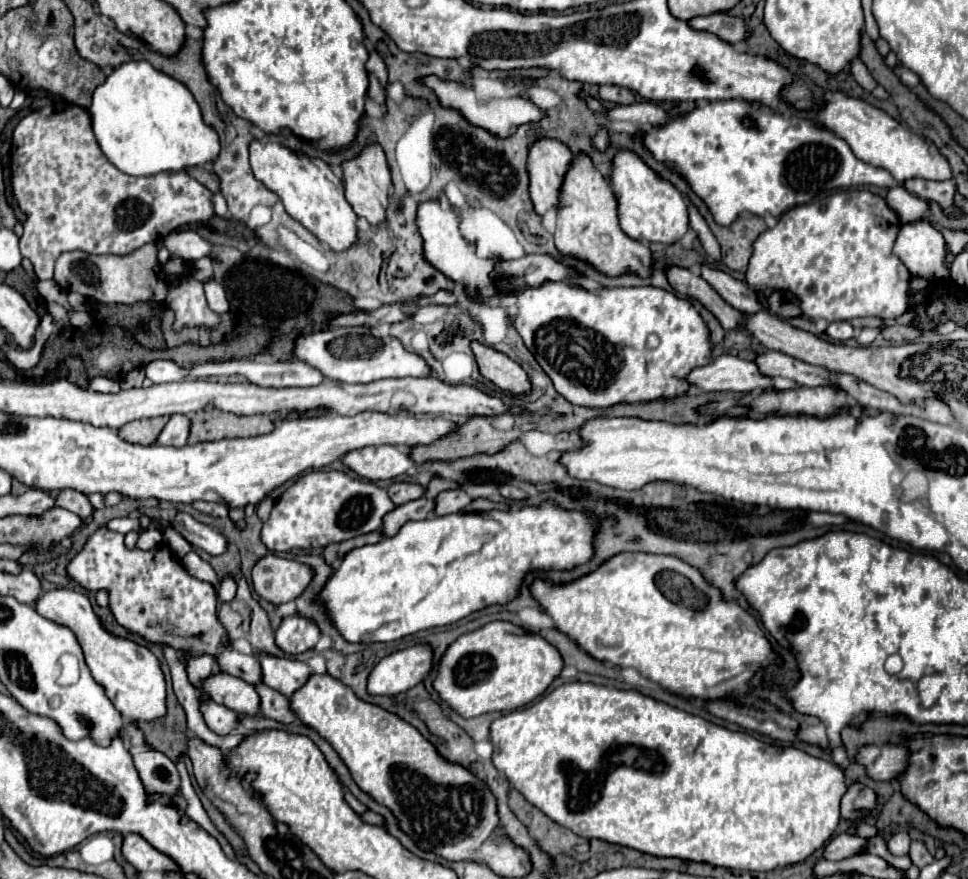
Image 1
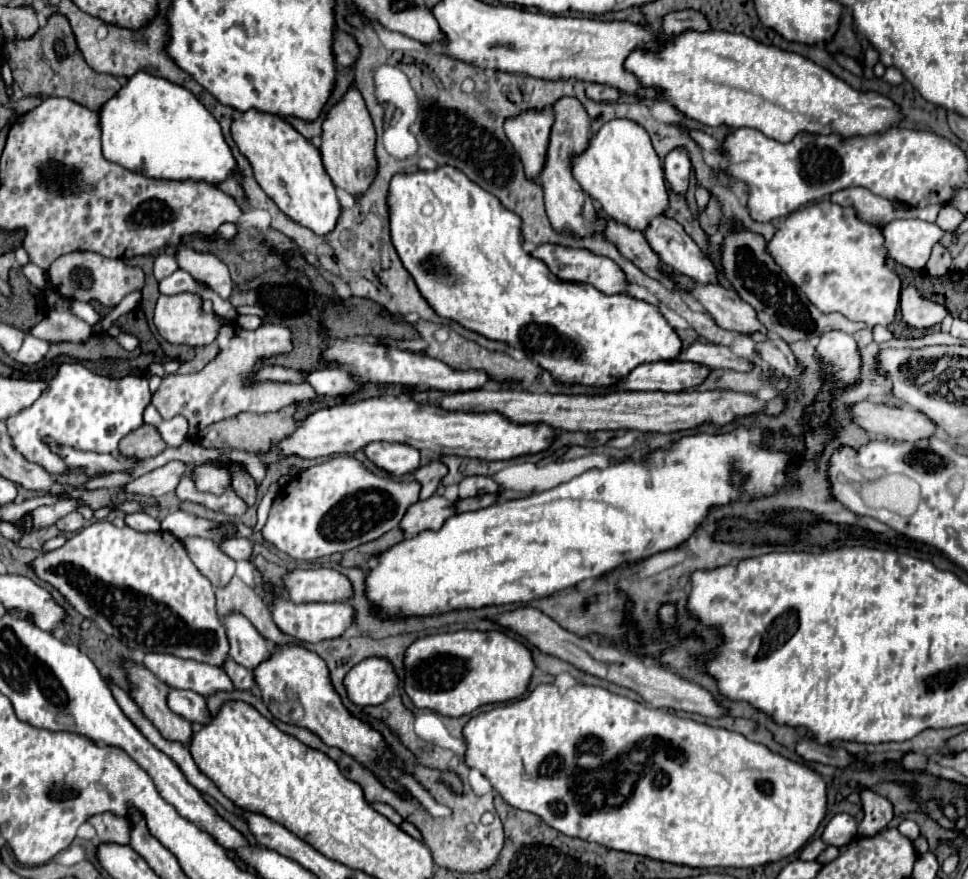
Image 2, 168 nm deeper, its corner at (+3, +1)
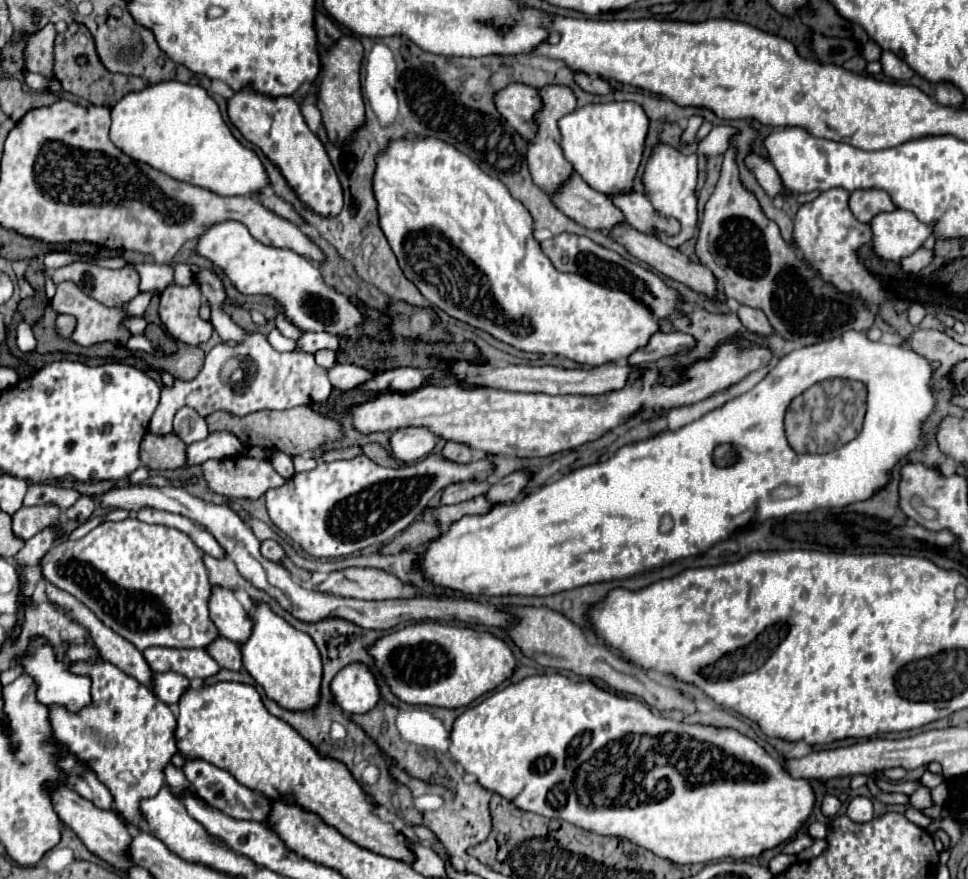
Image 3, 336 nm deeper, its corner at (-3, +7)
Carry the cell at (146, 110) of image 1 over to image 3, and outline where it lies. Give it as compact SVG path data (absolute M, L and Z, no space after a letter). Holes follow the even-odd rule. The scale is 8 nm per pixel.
M177 80L149 84L139 92L125 94L113 106L111 120L109 136L119 150L175 180L207 188L219 196L257 194L269 184L257 154L233 138L217 102L201 86Z

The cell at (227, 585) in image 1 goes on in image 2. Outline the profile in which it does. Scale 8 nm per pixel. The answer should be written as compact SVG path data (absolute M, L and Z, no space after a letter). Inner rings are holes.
M185 538L183 546L193 560L193 564L199 568L199 572L209 578L209 582L215 588L225 586L233 574L235 574L235 560L231 560L215 540L211 538Z

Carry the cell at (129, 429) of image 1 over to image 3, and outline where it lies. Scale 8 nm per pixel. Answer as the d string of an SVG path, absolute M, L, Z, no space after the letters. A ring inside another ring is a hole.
M147 432L139 446L139 458L153 470L177 470L185 464L185 444L175 434Z

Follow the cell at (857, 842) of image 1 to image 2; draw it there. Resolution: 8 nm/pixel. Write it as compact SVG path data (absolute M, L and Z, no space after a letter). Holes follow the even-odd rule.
M813 838L813 840L809 840L809 842L801 848L799 858L801 858L801 860L815 860L823 850L825 850L825 842L823 842L821 838Z

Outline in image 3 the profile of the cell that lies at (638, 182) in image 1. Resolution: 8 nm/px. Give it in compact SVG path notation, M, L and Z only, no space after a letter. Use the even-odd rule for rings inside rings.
M607 102L607 104L589 104L583 108L577 108L573 114L567 114L559 120L561 128L561 148L565 152L565 158L573 164L575 172L597 192L603 194L631 194L637 170L643 160L643 148L649 128L649 118L645 116L643 108L635 102Z

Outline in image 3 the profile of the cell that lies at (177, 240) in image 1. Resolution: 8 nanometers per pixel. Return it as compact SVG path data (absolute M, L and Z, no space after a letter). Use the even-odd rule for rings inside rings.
M201 268L195 278L199 280L199 288L211 306L211 322L215 330L219 330L221 338L225 338L225 342L217 344L207 354L201 372L193 380L183 382L175 378L173 386L165 386L161 390L161 402L149 424L151 432L169 434L171 420L175 412L183 406L195 408L201 416L209 416L217 410L229 412L233 416L245 416L257 410L287 410L301 404L327 402L333 386L325 374L325 368L317 366L313 354L297 350L277 352L269 344L267 336L259 330L249 332L237 326L233 318L225 312L227 290L213 268Z

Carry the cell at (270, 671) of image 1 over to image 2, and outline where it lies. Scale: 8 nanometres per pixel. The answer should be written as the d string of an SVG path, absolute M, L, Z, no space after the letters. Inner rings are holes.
M231 610L221 618L221 622L227 630L229 656L237 664L253 670L259 662L263 662L269 656L269 644L243 614Z

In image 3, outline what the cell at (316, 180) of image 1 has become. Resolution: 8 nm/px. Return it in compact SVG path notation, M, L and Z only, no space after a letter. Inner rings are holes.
M253 90L235 92L227 102L227 114L231 124L281 170L289 188L297 198L317 216L335 218L343 208L343 188L335 174L335 168L327 156L323 142L307 128L299 104L291 96L269 98Z

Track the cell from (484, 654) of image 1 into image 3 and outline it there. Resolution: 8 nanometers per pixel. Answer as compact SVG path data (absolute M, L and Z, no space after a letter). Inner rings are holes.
M421 622L405 626L389 636L377 640L369 654L375 658L375 668L387 680L397 698L407 704L425 704L425 706L443 706L443 708L463 708L469 706L479 696L495 690L499 684L509 680L517 668L517 660L511 648L491 632L479 632L465 626L449 626L439 622Z

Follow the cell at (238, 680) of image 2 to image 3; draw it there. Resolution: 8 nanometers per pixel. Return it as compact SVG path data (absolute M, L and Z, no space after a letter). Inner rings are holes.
M217 638L217 644L211 644L207 648L207 652L213 656L213 660L217 660L217 664L221 664L221 668L233 670L233 672L241 672L243 670L241 648L237 644L233 644L231 640Z

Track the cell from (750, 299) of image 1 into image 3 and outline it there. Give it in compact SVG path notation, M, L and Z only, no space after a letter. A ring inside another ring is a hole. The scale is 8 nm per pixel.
M639 192L623 194L623 196L611 196L611 198L623 210L627 222L635 230L639 230L643 234L651 234L651 236L657 236L657 234L677 236L681 232L681 224L675 218L661 216L651 206L651 202L643 194L639 194Z

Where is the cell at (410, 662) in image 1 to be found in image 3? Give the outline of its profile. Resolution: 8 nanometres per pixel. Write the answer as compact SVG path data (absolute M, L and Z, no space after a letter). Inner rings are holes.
M355 662L355 664L345 666L333 678L331 692L335 696L335 702L347 714L365 714L381 698L377 678L369 670L369 666L363 662Z

